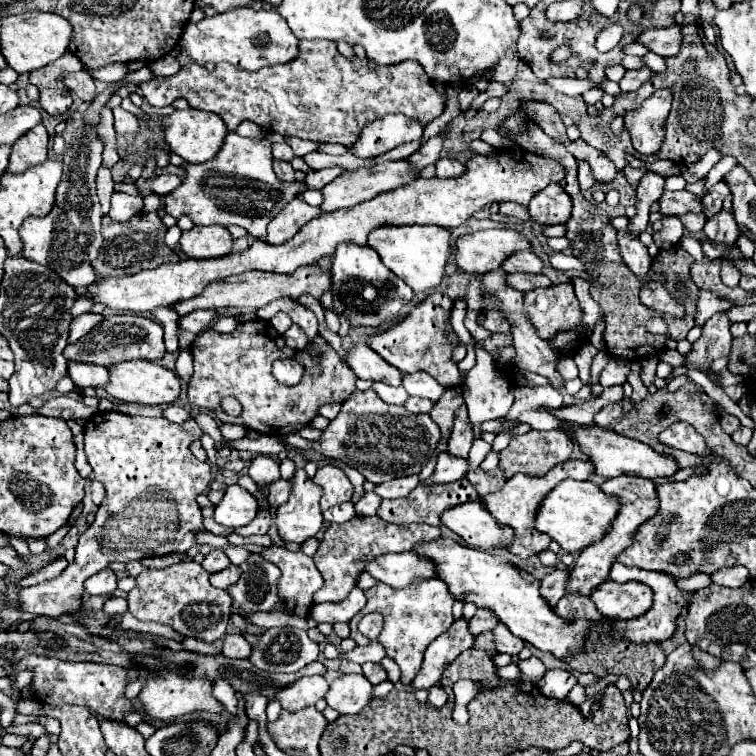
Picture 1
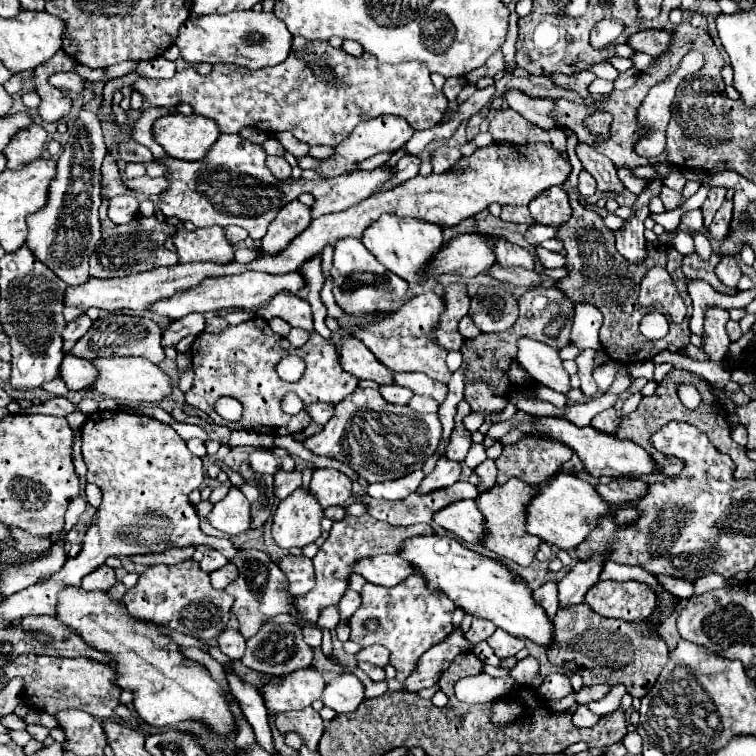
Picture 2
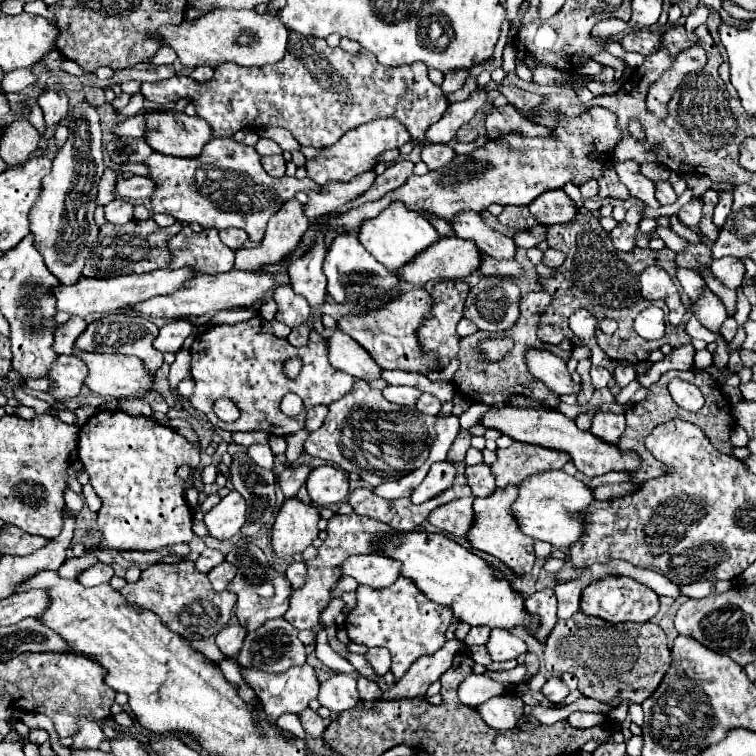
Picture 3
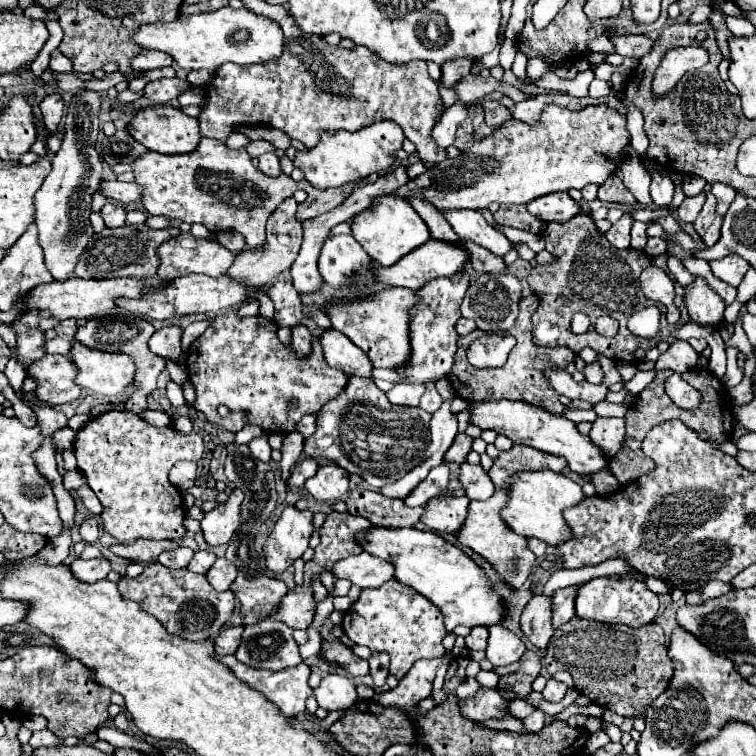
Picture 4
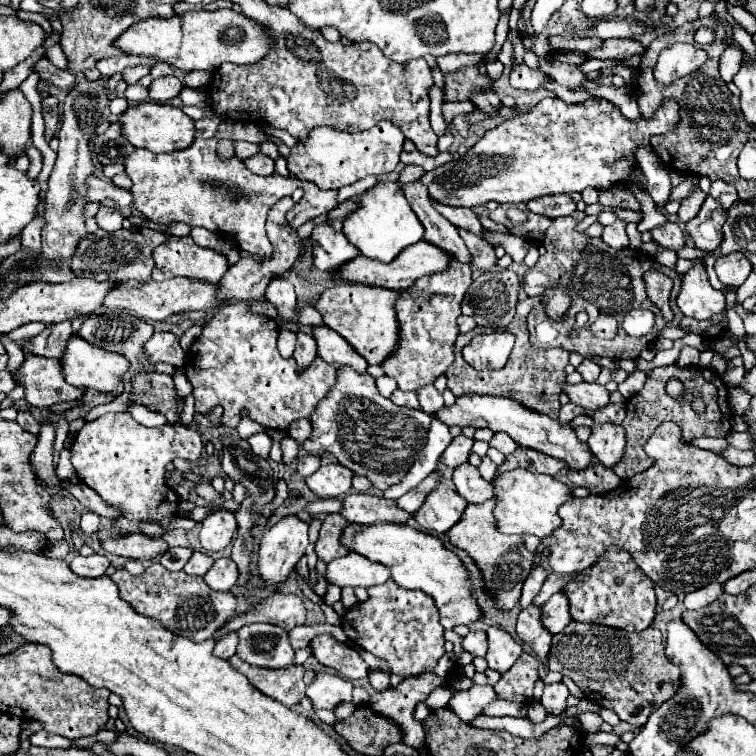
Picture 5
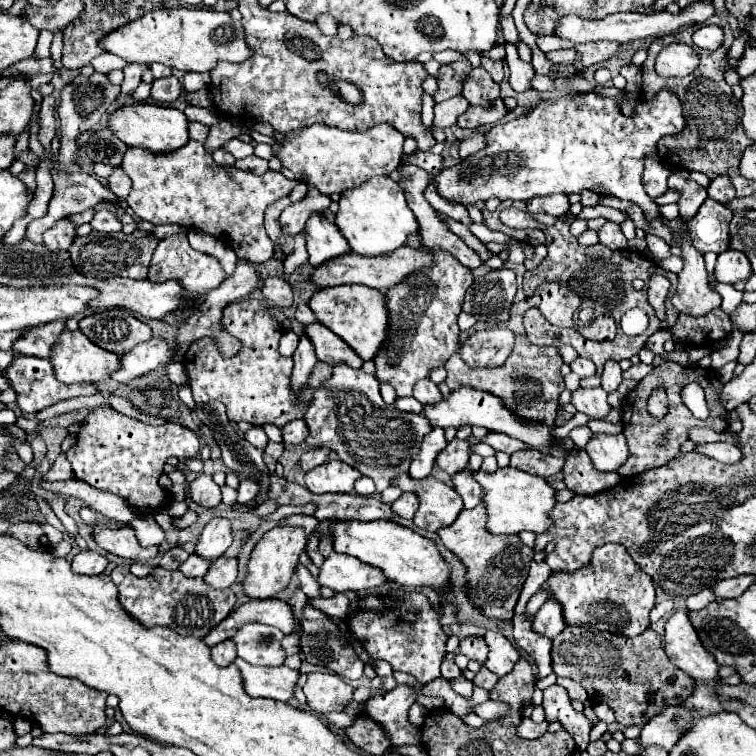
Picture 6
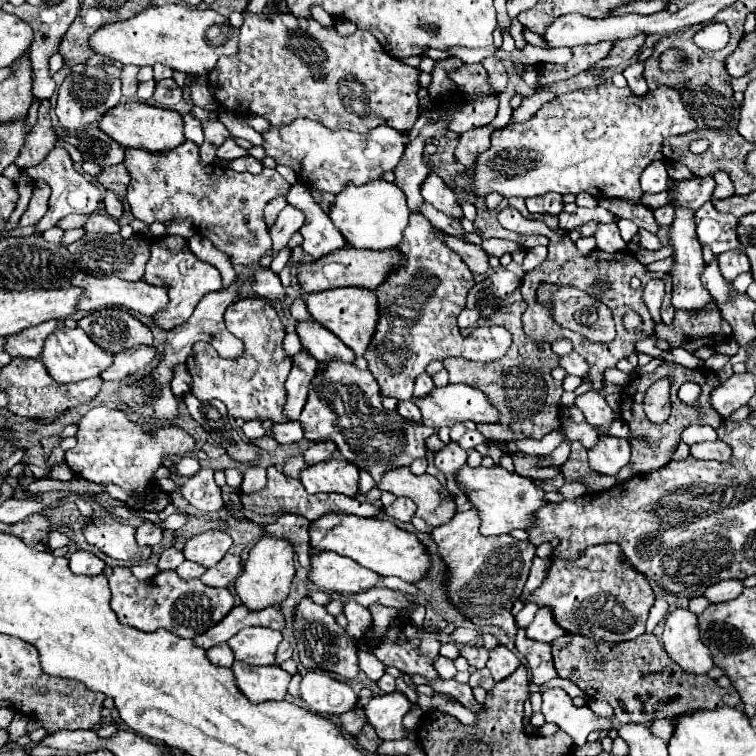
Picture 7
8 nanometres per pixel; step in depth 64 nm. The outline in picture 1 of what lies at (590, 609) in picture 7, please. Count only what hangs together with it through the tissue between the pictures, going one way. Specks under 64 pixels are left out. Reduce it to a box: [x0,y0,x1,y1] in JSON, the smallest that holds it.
[590,580,652,620]

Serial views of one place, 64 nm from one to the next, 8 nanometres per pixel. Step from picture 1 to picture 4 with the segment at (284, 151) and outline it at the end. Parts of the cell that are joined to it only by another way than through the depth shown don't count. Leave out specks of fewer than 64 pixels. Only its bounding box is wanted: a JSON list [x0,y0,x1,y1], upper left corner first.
[244,140,276,156]

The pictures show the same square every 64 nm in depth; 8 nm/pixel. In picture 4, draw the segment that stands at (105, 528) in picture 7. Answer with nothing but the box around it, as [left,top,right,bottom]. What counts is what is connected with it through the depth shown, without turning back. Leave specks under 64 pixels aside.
[110,540,178,562]

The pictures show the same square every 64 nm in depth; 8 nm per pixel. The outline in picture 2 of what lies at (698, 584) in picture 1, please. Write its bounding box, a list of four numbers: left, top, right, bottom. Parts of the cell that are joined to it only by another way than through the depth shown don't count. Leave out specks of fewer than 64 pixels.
[656,576,692,600]

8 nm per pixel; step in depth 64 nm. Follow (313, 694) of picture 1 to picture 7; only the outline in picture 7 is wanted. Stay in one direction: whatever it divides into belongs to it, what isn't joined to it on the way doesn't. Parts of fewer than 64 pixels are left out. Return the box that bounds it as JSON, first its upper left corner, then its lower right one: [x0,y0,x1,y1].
[232,660,290,704]

